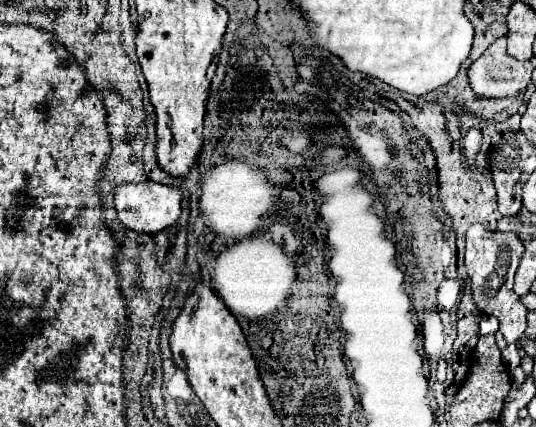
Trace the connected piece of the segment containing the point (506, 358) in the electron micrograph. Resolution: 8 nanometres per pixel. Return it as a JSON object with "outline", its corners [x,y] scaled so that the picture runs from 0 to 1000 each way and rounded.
{"outline":[[[948,806],[940,820],[937,820],[937,848],[948,857],[948,862],[963,862],[970,852],[970,824],[963,815],[963,806]]]}

